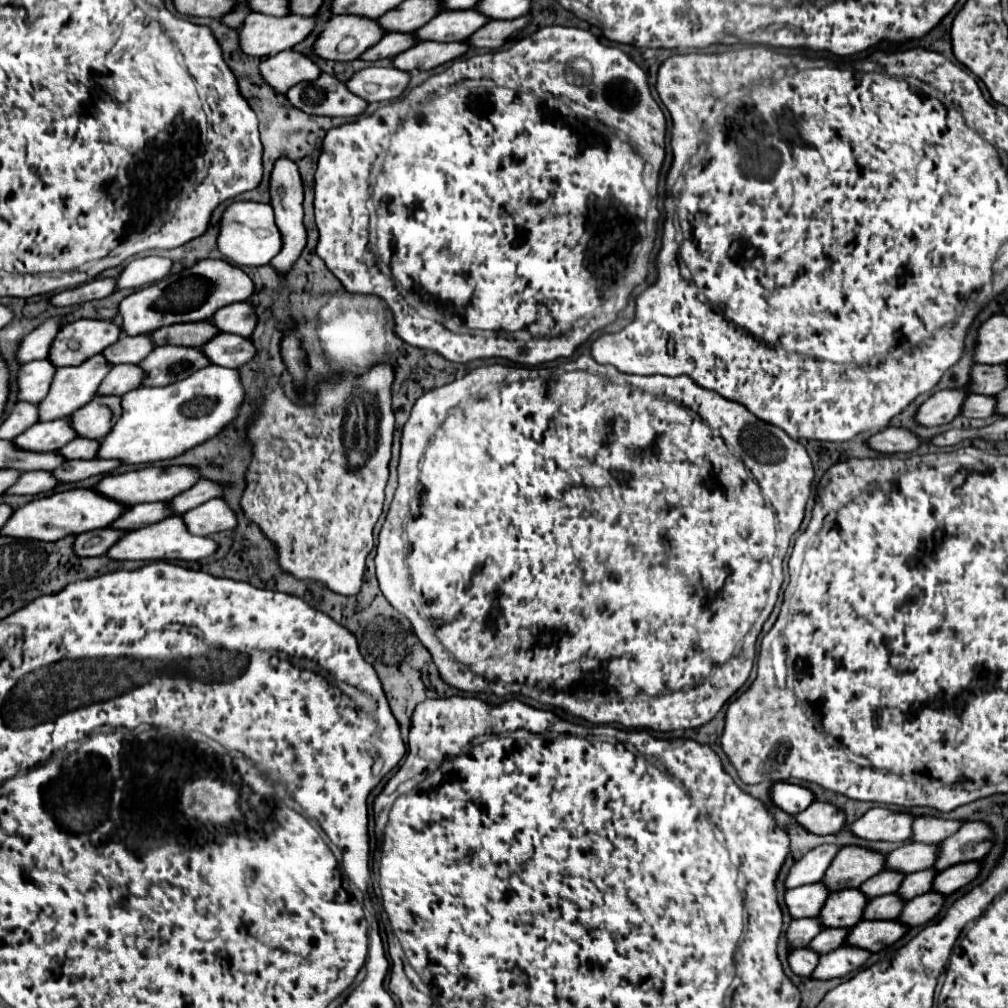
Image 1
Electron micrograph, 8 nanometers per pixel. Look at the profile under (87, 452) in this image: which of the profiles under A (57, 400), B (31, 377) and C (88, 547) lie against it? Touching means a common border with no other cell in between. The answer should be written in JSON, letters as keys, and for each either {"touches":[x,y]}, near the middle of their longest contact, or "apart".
{"A":"apart","B":"apart","C":"apart"}

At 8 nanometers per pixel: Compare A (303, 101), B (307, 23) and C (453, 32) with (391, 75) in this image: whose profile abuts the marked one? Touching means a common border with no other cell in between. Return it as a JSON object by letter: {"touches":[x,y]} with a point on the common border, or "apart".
{"A":{"touches":[354,93]},"B":"apart","C":"apart"}

